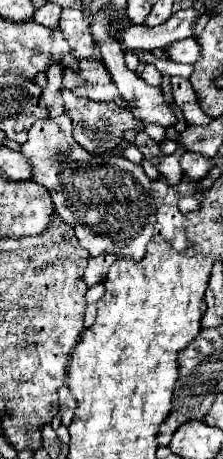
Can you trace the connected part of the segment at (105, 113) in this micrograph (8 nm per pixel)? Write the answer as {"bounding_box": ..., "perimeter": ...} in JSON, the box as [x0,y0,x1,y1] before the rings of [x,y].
{"bounding_box":[60,88,144,154],"perimeter":[[[62,88],[60,96],[64,100],[64,114],[70,116],[74,124],[74,140],[86,148],[90,154],[120,154],[126,142],[122,140],[124,130],[142,130],[144,122],[138,122],[130,114],[130,110],[114,104],[114,102],[94,102],[88,98],[80,98],[74,92]]]}

